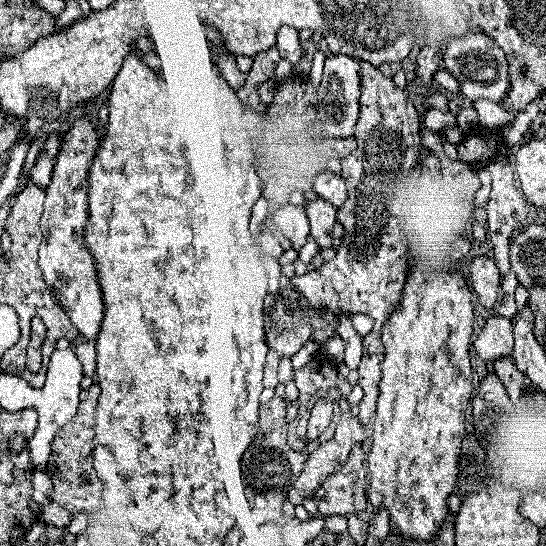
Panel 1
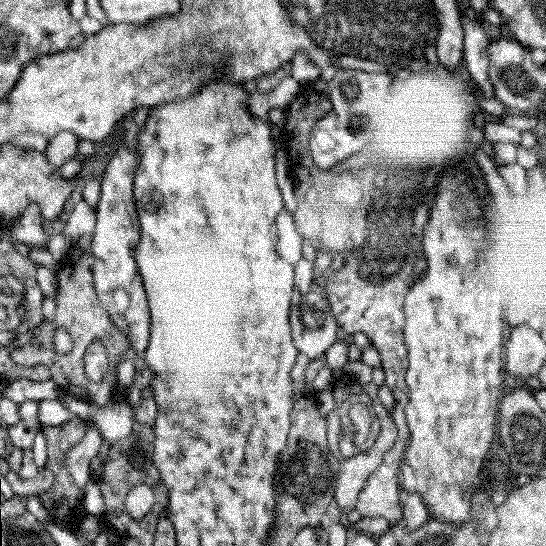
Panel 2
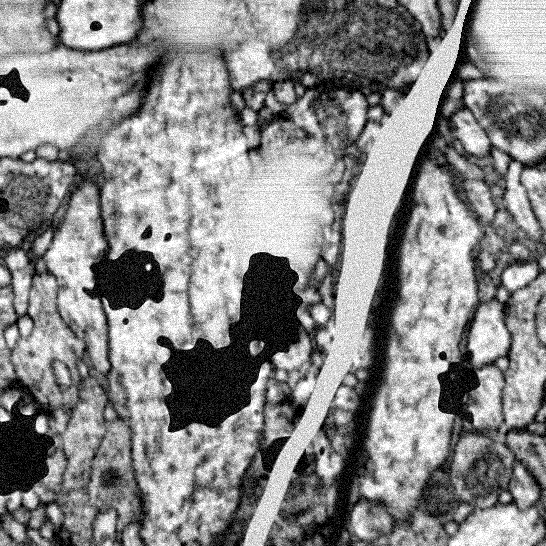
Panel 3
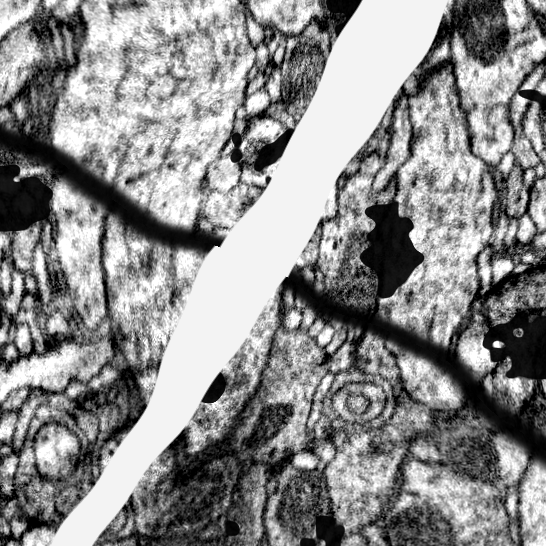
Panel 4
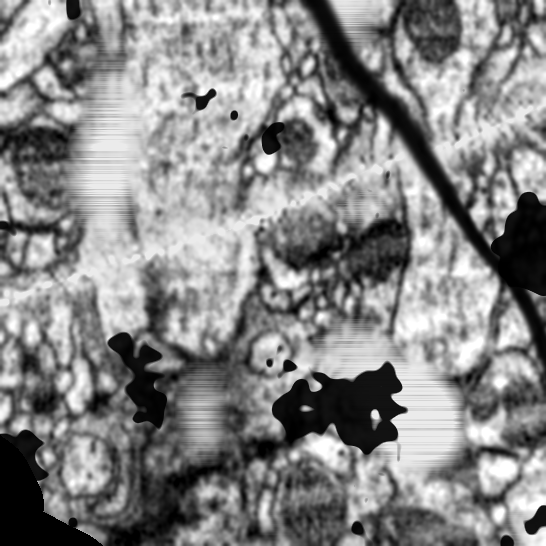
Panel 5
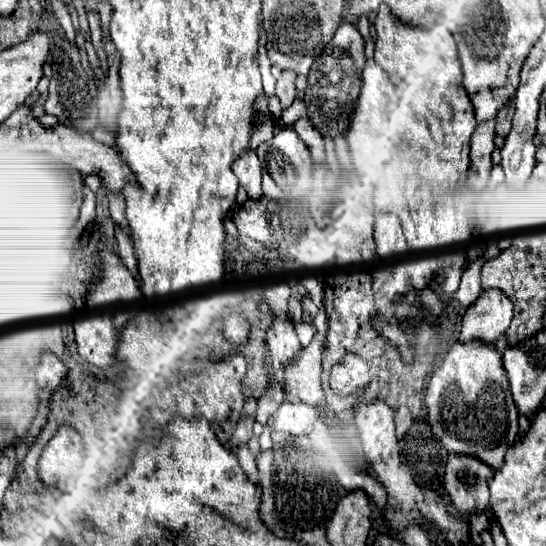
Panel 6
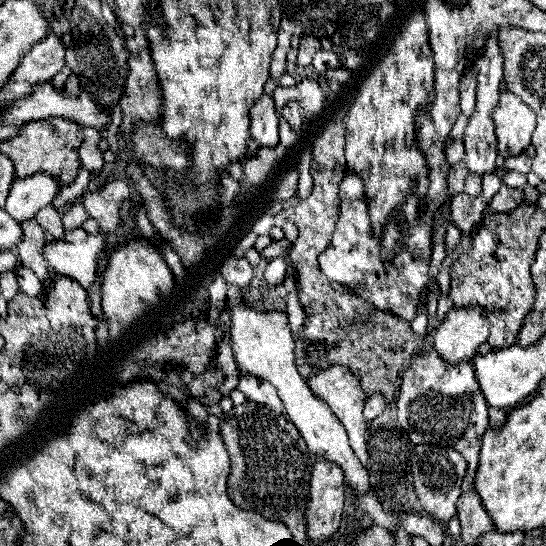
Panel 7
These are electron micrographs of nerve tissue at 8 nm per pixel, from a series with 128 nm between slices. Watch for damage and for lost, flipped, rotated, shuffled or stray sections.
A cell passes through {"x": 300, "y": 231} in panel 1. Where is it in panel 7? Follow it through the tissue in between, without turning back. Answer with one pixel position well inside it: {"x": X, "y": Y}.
{"x": 264, "y": 123}

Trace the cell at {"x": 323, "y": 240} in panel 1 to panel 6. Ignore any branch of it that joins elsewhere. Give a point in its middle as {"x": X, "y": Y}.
{"x": 287, "y": 228}

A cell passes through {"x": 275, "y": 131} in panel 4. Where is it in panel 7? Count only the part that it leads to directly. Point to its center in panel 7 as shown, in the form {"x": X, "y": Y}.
{"x": 301, "y": 110}

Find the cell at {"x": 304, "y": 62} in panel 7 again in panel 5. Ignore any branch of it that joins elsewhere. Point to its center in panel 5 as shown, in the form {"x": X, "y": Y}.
{"x": 300, "y": 49}

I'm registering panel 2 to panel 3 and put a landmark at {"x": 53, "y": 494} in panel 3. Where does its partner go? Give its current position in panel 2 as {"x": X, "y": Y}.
{"x": 84, "y": 477}

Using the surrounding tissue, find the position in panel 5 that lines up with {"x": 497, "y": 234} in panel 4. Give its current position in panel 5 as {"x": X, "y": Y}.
{"x": 487, "y": 203}

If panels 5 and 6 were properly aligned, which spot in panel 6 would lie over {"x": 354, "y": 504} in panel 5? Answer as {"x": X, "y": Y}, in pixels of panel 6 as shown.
{"x": 337, "y": 491}

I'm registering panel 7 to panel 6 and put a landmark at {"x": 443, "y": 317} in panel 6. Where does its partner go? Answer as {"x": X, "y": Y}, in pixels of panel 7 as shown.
{"x": 418, "y": 313}

